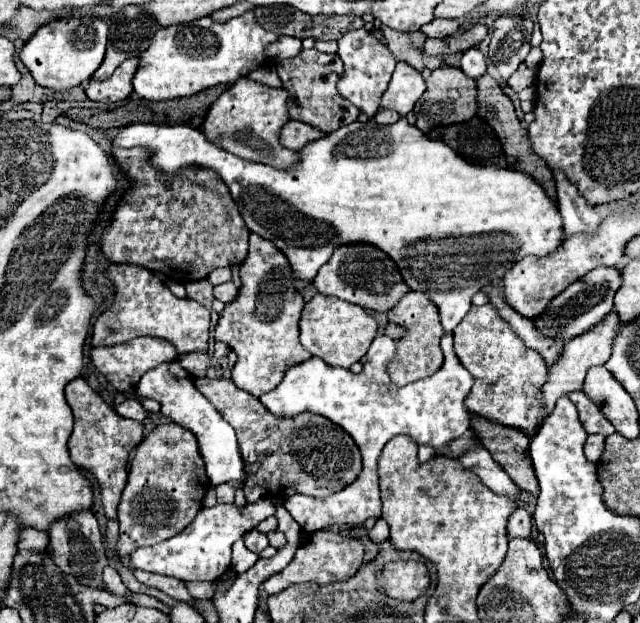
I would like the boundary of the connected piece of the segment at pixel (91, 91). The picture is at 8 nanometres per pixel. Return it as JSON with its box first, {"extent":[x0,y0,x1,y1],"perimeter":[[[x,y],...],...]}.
{"extent":[85,56,139,102],"perimeter":[[[139,56],[127,58],[107,80],[99,80],[99,82],[87,82],[85,86],[85,94],[89,100],[99,100],[99,102],[117,102],[117,100],[125,100],[131,92],[131,80],[133,74],[137,72],[139,66]]]}

